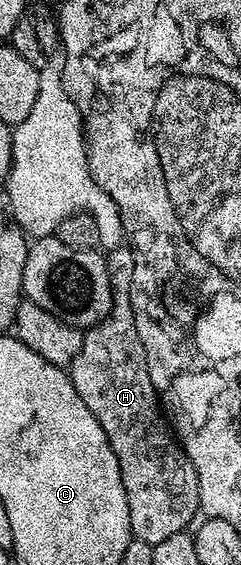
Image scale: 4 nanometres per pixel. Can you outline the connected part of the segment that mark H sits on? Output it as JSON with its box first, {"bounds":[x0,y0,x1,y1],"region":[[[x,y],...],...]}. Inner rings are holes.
{"bounds":[66,246,200,544],"region":[[[127,246],[107,250],[108,273],[112,287],[112,309],[102,322],[84,332],[82,350],[67,365],[66,371],[72,379],[78,398],[86,402],[90,414],[98,418],[106,438],[118,458],[122,474],[122,486],[126,490],[126,502],[130,506],[130,526],[135,539],[147,544],[157,544],[170,534],[185,531],[192,524],[194,514],[200,510],[198,498],[198,474],[190,458],[180,447],[165,413],[162,411],[160,397],[156,395],[150,382],[146,366],[146,350],[136,333],[134,314],[130,306],[130,282],[134,278],[134,254]]]}

